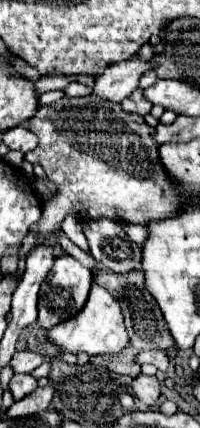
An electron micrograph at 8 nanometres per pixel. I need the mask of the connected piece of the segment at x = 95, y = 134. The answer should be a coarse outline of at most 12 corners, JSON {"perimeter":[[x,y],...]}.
{"perimeter":[[96,94],[40,106],[26,160],[58,186],[36,230],[70,212],[164,220],[182,198],[154,128]]}

